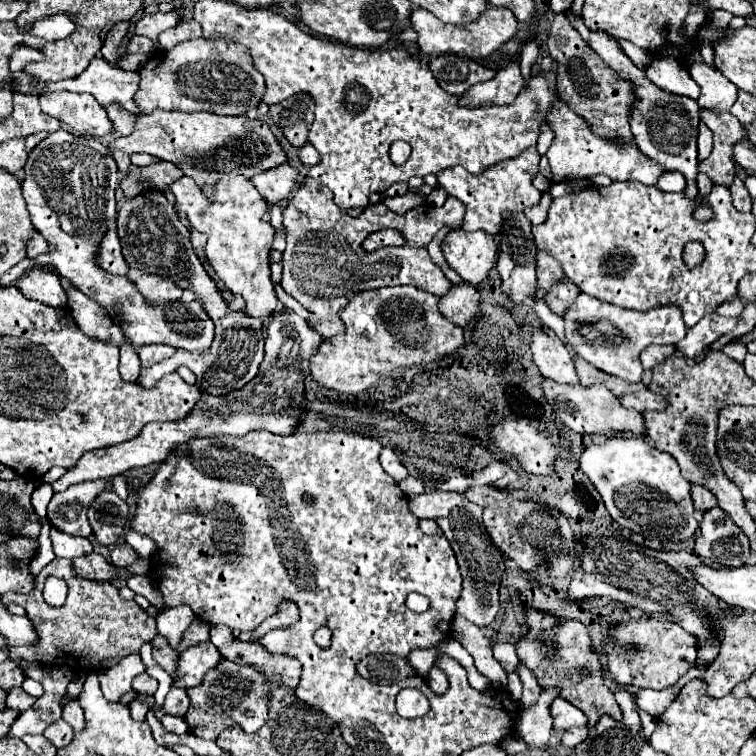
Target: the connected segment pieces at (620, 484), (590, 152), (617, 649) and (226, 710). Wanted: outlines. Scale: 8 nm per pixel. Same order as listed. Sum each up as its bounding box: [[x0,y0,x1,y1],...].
[[579,436,699,542],[547,100,665,186],[601,618,697,690],[185,660,279,740]]

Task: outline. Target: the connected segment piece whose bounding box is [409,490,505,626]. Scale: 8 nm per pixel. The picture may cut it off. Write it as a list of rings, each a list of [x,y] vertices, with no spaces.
[[[427,490],[409,498],[409,510],[417,514],[417,518],[433,518],[449,540],[455,558],[459,562],[459,570],[463,576],[461,598],[457,600],[457,612],[465,616],[475,626],[489,626],[499,612],[499,582],[505,572],[501,550],[489,538],[483,526],[483,510],[481,506],[469,502],[463,494],[443,492],[443,490]]]

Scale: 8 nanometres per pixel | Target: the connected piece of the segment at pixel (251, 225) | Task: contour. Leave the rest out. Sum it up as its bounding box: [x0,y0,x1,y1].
[169,176,277,326]

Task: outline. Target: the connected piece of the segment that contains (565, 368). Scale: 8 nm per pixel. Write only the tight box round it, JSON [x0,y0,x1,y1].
[531,330,577,384]

